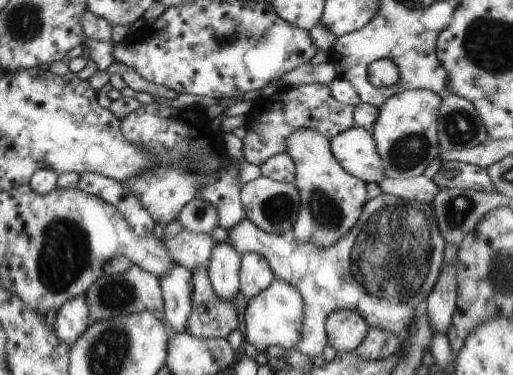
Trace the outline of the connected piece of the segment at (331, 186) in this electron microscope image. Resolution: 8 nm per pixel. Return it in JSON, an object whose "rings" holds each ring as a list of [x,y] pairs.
{"rings":[[[300,127],[285,140],[285,153],[295,166],[292,184],[299,194],[299,209],[292,225],[293,238],[311,242],[319,249],[331,247],[356,222],[366,202],[366,185],[336,162],[329,140],[320,133]]]}

